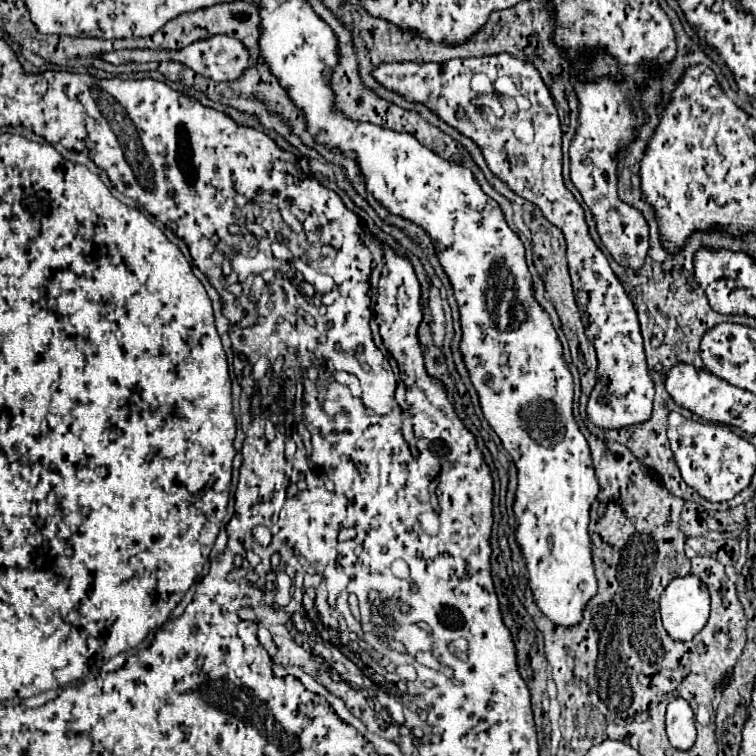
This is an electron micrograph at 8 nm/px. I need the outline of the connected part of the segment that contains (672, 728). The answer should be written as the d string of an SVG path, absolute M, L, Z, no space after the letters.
M678 698L678 700L668 704L666 734L668 734L670 744L678 750L688 750L696 742L694 712L686 700Z

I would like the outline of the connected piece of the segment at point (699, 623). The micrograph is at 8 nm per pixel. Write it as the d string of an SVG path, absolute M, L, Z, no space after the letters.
M696 576L676 578L660 598L662 624L672 640L692 640L708 622L710 596Z

